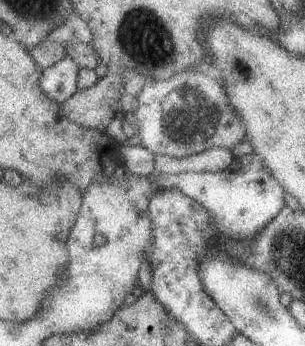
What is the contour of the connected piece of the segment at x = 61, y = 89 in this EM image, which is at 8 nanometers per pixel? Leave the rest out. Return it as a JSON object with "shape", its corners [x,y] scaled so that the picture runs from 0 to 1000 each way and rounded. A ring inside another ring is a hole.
{"shape":[[[207,165],[180,185],[131,199],[131,214],[134,260],[148,266],[154,283],[187,295],[220,289],[256,257],[249,249],[256,191],[226,165]]]}

